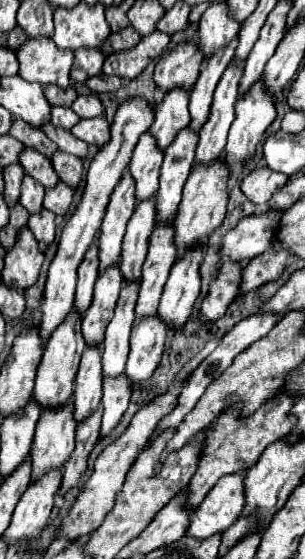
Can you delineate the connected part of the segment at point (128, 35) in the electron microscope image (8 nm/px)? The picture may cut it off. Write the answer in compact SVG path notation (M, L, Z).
M130 26L130 28L124 28L122 32L112 32L110 40L106 40L106 44L102 44L100 50L104 52L104 56L108 56L108 54L112 54L112 52L128 50L128 48L136 46L138 40L140 40L138 32L134 32L134 28Z

